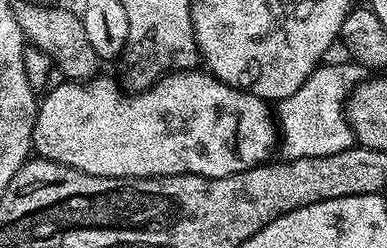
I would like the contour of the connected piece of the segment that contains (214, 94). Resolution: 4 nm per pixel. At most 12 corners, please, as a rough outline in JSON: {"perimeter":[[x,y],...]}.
{"perimeter":[[200,69],[47,88],[39,158],[111,179],[269,162],[265,100]]}

